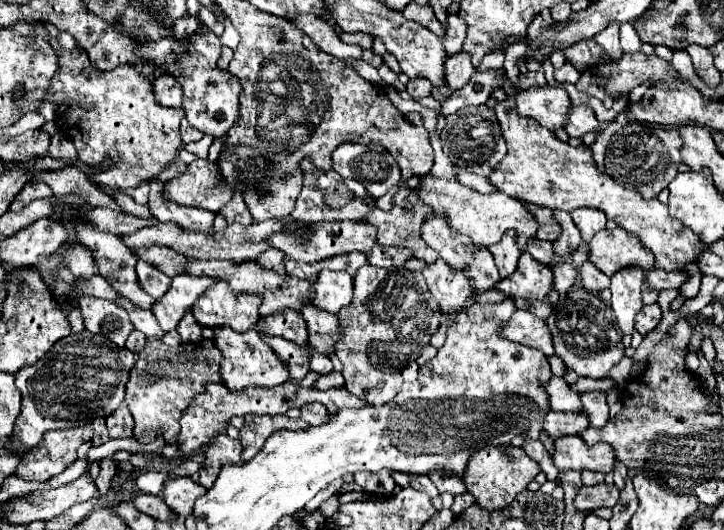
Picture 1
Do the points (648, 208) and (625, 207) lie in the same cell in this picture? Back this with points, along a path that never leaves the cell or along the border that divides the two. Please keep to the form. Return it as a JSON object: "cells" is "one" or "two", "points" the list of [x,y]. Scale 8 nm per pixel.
{"cells":"one","points":[[636,209]]}

